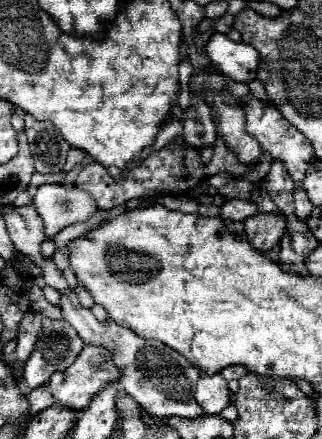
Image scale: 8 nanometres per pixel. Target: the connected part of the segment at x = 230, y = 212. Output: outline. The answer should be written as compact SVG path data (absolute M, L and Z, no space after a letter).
M232 199L224 203L220 209L220 217L230 219L230 221L244 221L246 217L254 217L258 213L260 213L258 205L250 199Z

